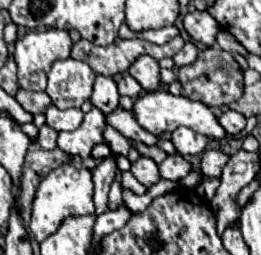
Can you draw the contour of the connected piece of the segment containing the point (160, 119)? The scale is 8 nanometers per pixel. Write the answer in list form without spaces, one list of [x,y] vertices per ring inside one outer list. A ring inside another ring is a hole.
[[[148,91],[148,93],[142,93],[140,97],[136,97],[136,103],[134,103],[134,113],[138,117],[138,123],[158,135],[158,133],[164,133],[164,131],[174,131],[178,129],[178,125],[184,125],[208,139],[224,139],[226,137],[226,131],[224,127],[218,123],[218,117],[212,113],[210,107],[206,107],[204,103],[200,101],[192,101],[184,95],[172,95],[168,91]]]

